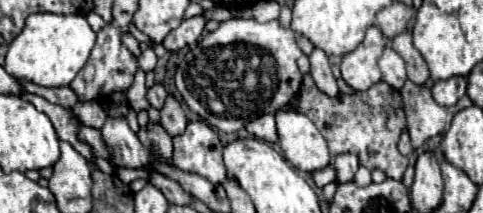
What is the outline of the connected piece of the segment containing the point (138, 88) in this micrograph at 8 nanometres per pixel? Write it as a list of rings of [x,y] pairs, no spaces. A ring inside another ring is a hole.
[[[138,71],[138,73],[136,73],[136,79],[134,79],[132,87],[130,87],[130,91],[126,93],[128,105],[130,105],[136,113],[140,113],[140,111],[148,111],[148,109],[150,109],[150,103],[148,103],[148,99],[146,99],[144,77],[146,77],[146,75],[144,75],[142,71]]]

